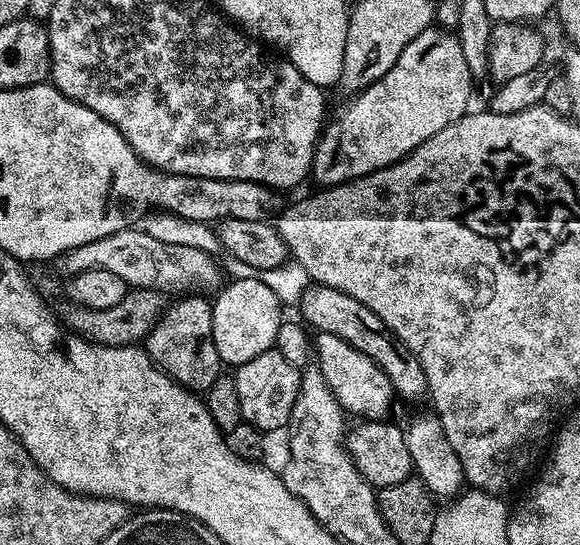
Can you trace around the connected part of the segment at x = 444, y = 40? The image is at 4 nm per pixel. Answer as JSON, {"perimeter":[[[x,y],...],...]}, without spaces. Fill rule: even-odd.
{"perimeter":[[[437,26],[425,28],[416,34],[416,38],[412,38],[412,42],[408,42],[408,46],[404,46],[404,50],[400,50],[400,58],[396,58],[392,70],[388,70],[384,78],[363,88],[351,99],[354,101],[350,109],[339,120],[325,127],[314,149],[313,179],[318,179],[322,186],[347,184],[350,180],[367,176],[404,159],[416,150],[416,146],[428,142],[432,134],[440,134],[444,126],[452,126],[452,122],[467,115],[471,107],[470,85],[472,79],[457,35]]]}

